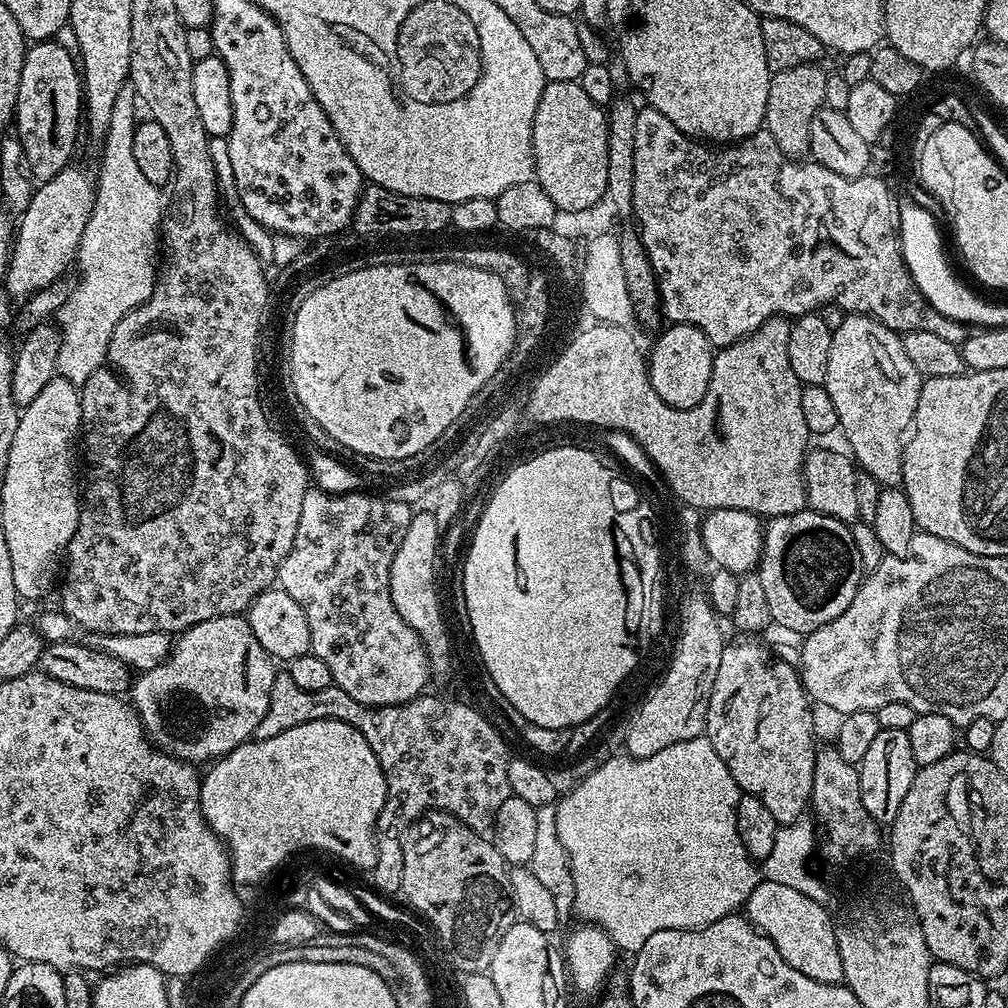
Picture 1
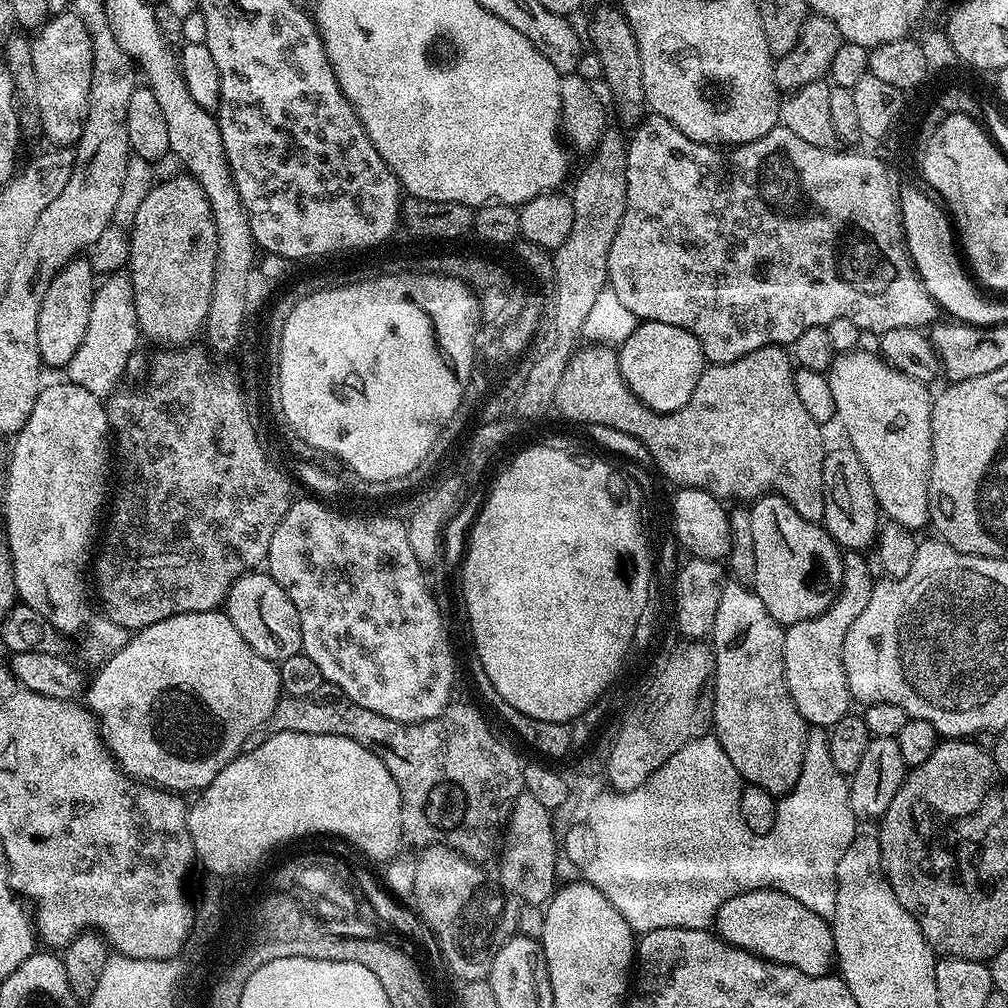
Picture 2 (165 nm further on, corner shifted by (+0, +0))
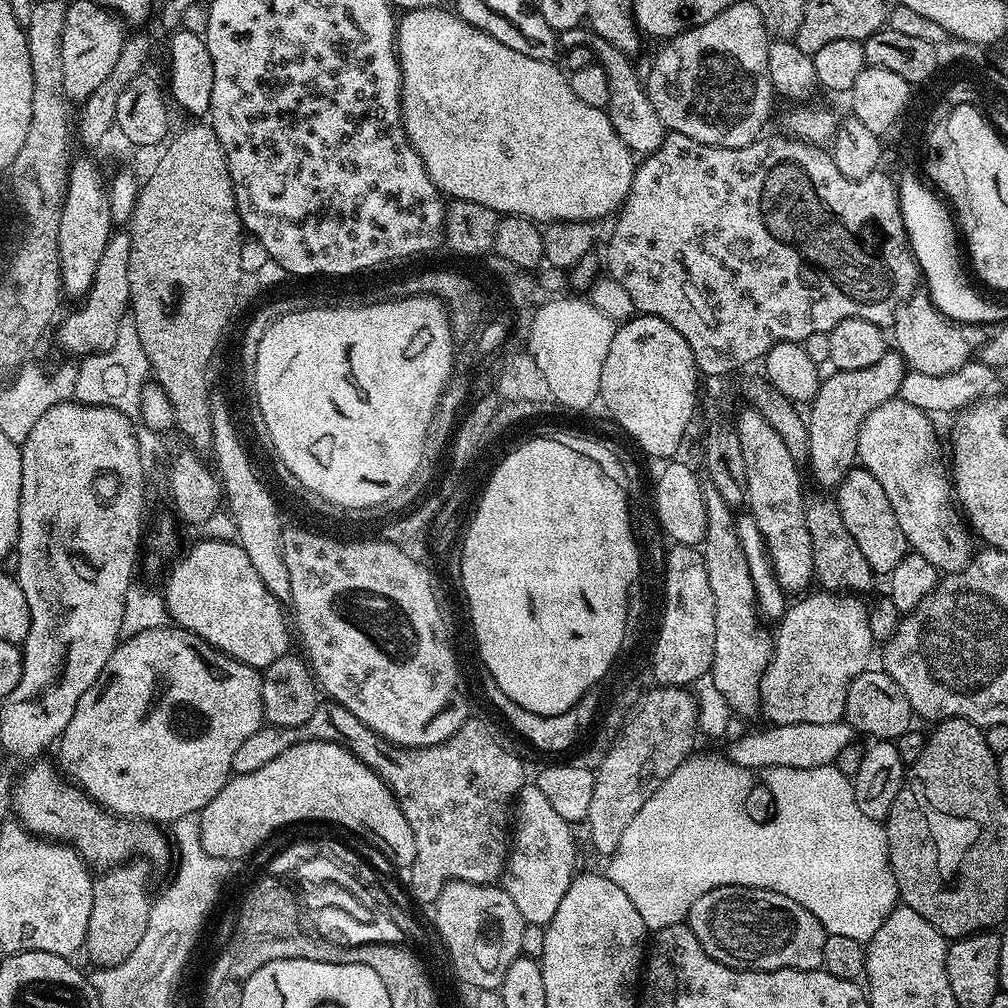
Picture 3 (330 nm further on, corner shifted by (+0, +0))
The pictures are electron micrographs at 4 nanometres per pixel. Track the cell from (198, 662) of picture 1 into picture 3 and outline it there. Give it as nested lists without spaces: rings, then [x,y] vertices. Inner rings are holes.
[[[179,626],[145,630],[134,637],[121,639],[114,654],[110,654],[110,662],[106,662],[94,686],[90,686],[90,690],[86,690],[86,694],[78,698],[78,706],[74,706],[74,718],[70,718],[70,726],[66,726],[58,741],[59,771],[83,790],[95,804],[101,804],[103,808],[115,812],[117,816],[127,816],[129,820],[146,820],[157,826],[168,826],[186,814],[200,813],[222,790],[222,786],[228,784],[233,775],[234,754],[241,748],[242,742],[246,742],[246,738],[250,738],[250,734],[254,734],[254,730],[258,730],[265,723],[262,684],[261,673],[257,669],[250,667],[249,664],[243,664],[241,660],[235,660],[224,652],[219,652],[213,644],[198,638],[198,634],[188,632]]]

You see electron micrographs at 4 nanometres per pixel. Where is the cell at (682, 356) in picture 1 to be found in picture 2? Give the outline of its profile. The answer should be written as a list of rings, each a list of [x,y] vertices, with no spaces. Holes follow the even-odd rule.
[[[653,320],[637,323],[633,332],[619,345],[618,355],[620,374],[626,386],[655,412],[673,412],[686,406],[706,367],[702,346],[694,334]]]

